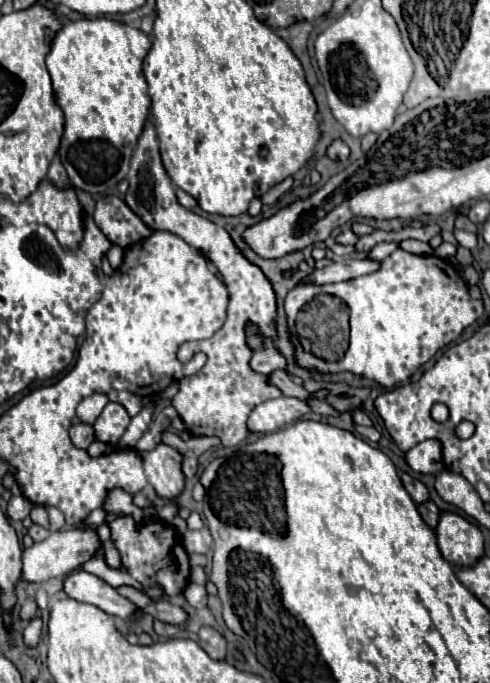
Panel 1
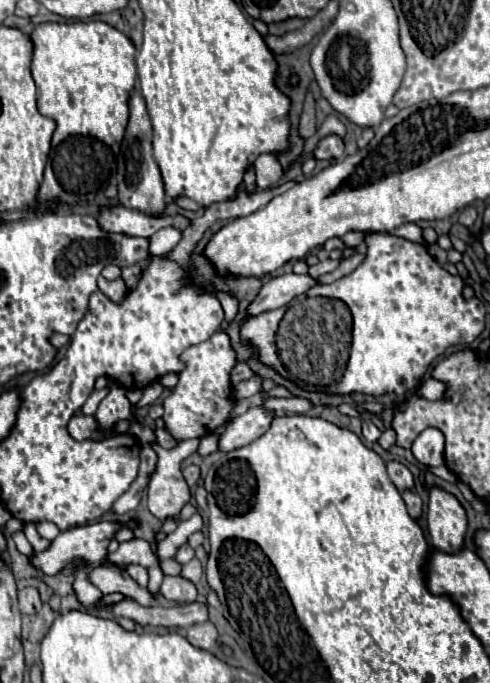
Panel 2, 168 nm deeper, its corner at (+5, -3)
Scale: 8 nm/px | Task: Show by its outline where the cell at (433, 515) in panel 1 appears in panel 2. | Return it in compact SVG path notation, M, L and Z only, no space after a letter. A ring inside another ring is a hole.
M404 491L404 493L402 493L402 499L404 499L404 503L406 503L408 515L410 515L412 519L418 519L420 513L422 513L422 499L418 497L418 493L414 493L414 491Z

